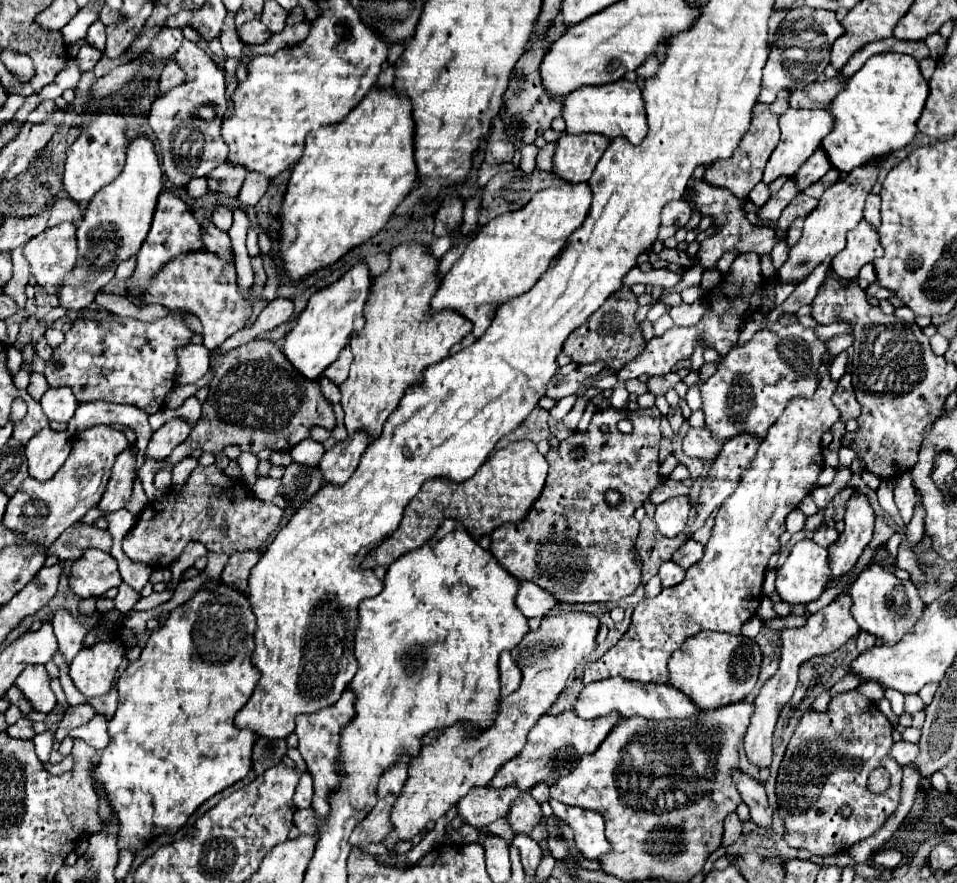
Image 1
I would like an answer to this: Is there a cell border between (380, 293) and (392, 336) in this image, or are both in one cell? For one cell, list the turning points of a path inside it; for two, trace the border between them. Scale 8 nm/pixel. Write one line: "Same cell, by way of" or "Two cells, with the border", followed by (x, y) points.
Same cell, by way of (388, 314)

